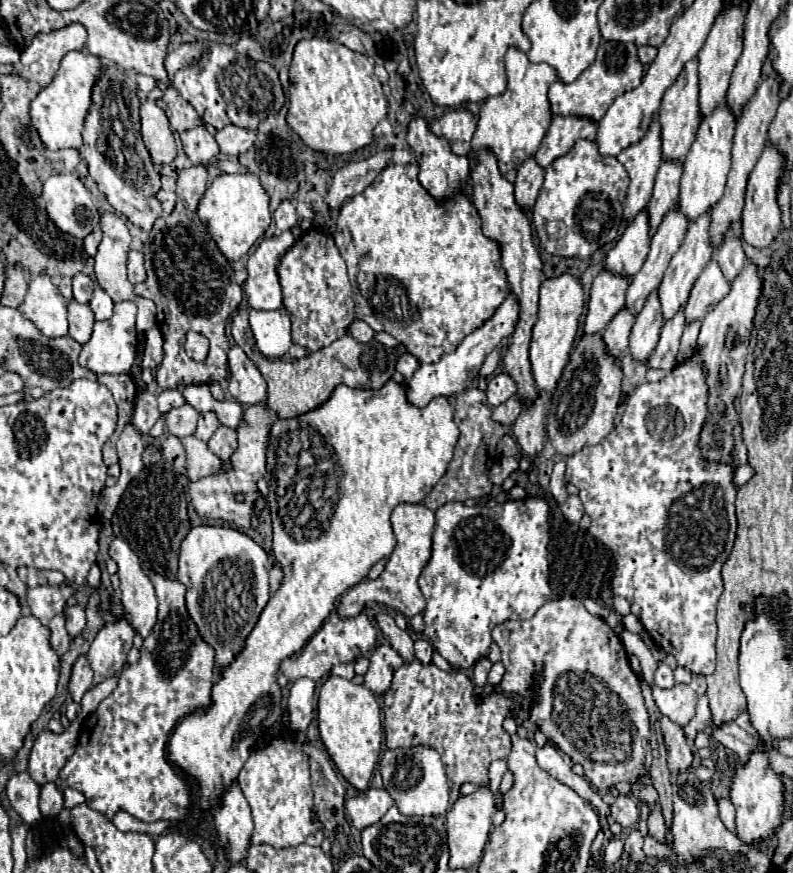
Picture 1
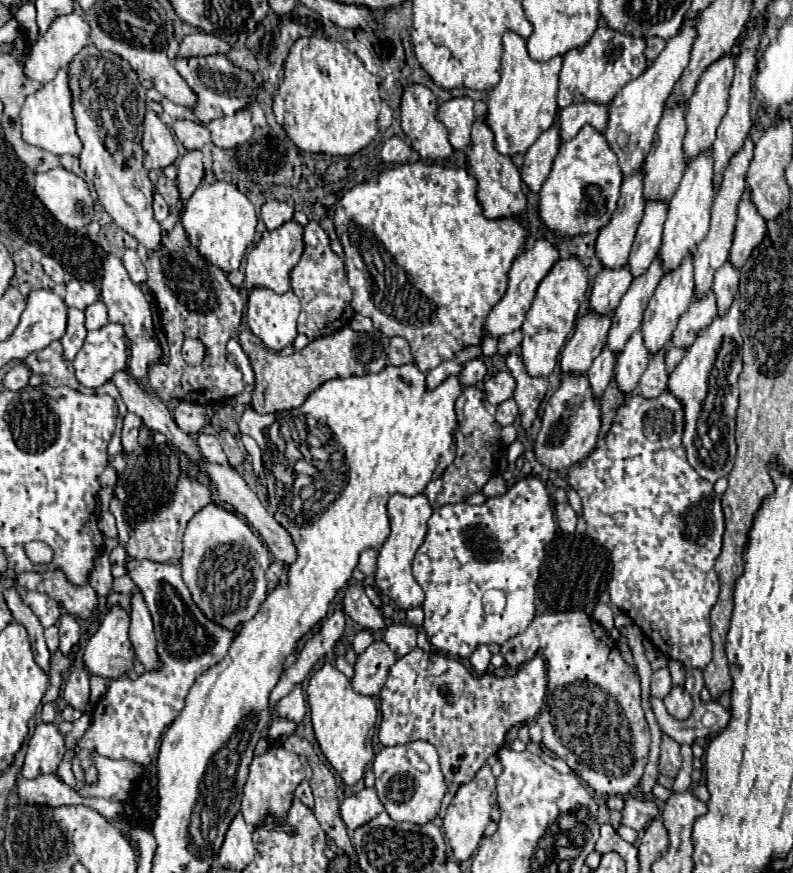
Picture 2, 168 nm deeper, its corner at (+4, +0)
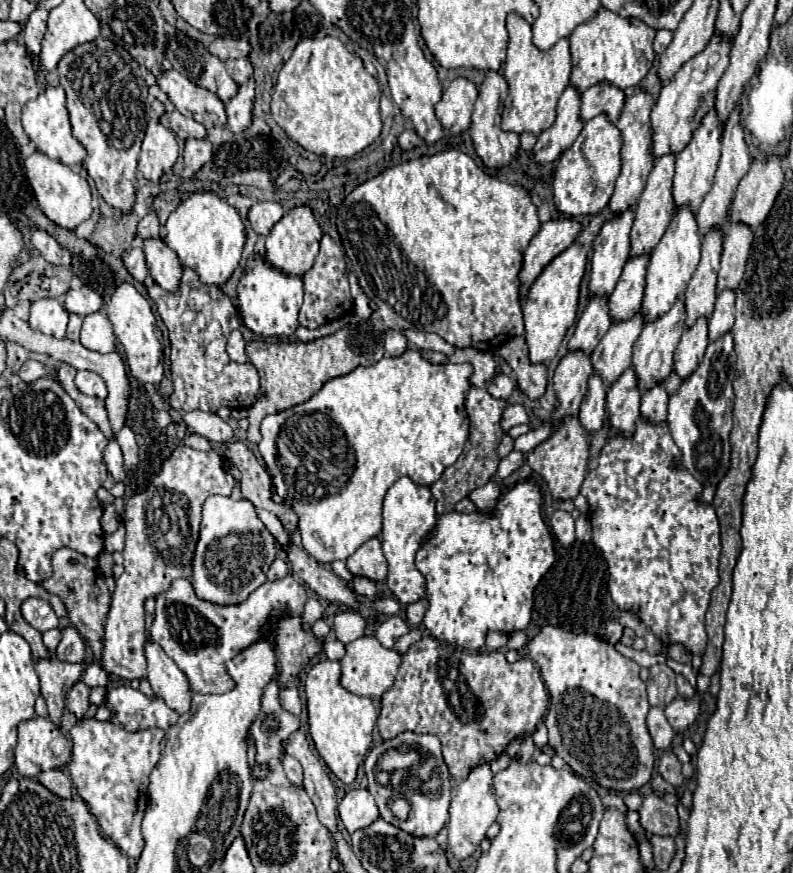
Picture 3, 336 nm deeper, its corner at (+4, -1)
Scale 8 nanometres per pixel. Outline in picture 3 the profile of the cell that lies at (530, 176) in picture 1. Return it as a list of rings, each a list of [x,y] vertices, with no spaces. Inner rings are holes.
[[[572,84],[562,92],[556,110],[556,122],[538,136],[534,146],[536,162],[540,164],[554,162],[564,150],[572,146],[584,128],[584,120],[580,118],[580,92]]]

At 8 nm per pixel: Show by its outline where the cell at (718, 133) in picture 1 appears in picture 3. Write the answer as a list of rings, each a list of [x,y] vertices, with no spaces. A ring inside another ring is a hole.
[[[680,208],[666,234],[662,236],[660,244],[654,248],[648,264],[648,274],[646,274],[646,288],[644,288],[644,298],[640,306],[640,314],[644,314],[644,322],[654,322],[662,314],[666,314],[672,304],[678,300],[678,296],[684,292],[688,280],[692,278],[692,272],[696,270],[700,262],[700,236],[698,236],[698,224],[696,216],[688,208]]]

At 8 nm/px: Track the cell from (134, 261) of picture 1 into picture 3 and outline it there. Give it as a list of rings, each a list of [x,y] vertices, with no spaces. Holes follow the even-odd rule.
[[[132,248],[132,250],[128,252],[128,256],[124,258],[124,266],[126,266],[126,270],[128,270],[138,282],[144,282],[144,280],[146,280],[148,268],[146,268],[146,260],[144,260],[142,248]]]

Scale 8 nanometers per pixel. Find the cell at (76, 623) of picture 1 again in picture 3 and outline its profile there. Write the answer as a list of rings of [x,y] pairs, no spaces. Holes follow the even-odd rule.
[[[64,628],[62,630],[62,640],[56,648],[56,658],[62,662],[82,662],[86,654],[86,644],[84,638],[78,634],[76,628]]]

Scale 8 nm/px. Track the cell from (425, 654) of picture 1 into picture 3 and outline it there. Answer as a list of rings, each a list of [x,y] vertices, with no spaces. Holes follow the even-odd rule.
[[[370,616],[368,618],[368,624],[376,624],[376,638],[386,648],[392,648],[396,638],[400,638],[406,632],[410,632],[410,626],[400,616],[390,616],[388,620],[382,620],[382,622],[378,622],[376,616]]]

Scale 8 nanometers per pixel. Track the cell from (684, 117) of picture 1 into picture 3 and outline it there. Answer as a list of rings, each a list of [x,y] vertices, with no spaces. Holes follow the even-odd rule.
[[[668,154],[668,156],[654,160],[654,168],[648,176],[646,190],[642,192],[638,208],[636,208],[636,220],[632,226],[632,254],[630,254],[630,258],[634,258],[636,254],[652,254],[652,250],[656,248],[656,242],[660,242],[660,238],[664,236],[664,230],[668,228],[668,222],[672,220],[672,212],[674,212],[672,178],[674,178],[674,156]]]

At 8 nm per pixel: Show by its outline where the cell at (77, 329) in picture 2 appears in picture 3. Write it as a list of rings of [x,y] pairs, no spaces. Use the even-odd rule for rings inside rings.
[[[70,314],[70,320],[68,320],[68,330],[66,330],[66,338],[68,340],[78,340],[80,336],[80,326],[82,326],[82,318],[78,314]]]

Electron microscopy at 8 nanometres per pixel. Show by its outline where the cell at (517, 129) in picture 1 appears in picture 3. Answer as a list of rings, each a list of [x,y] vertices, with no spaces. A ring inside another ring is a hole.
[[[516,12],[508,14],[506,22],[510,40],[508,40],[508,58],[504,64],[504,76],[508,80],[508,98],[504,102],[502,114],[502,128],[512,130],[516,134],[534,132],[540,134],[554,124],[556,118],[556,102],[564,88],[570,82],[572,58],[570,58],[570,44],[568,38],[560,38],[552,50],[540,50],[532,42],[532,26]]]

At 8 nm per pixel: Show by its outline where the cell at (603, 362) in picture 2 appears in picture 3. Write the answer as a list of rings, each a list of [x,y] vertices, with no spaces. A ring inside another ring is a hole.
[[[592,376],[588,380],[588,392],[584,396],[584,402],[578,414],[578,420],[586,430],[586,434],[592,434],[602,428],[604,416],[606,416],[604,402],[606,402],[606,384],[598,376]]]

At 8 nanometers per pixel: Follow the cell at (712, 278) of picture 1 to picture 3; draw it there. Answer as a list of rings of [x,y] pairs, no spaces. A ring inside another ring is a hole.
[[[700,318],[692,328],[684,330],[682,340],[674,354],[674,370],[684,380],[696,366],[700,364],[700,358],[704,356],[704,350],[708,346],[708,320]]]

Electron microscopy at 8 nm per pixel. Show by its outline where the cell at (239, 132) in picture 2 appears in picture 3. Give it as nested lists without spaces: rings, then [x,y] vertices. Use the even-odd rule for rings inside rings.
[[[250,78],[244,82],[244,86],[238,86],[238,94],[226,104],[228,114],[228,128],[232,132],[242,132],[250,126],[252,120],[252,106],[254,106],[254,90],[256,82]]]

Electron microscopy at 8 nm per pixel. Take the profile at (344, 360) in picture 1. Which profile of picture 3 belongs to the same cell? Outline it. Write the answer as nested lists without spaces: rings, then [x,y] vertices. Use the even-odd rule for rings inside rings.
[[[370,322],[348,324],[338,332],[312,340],[312,342],[266,342],[254,340],[248,342],[246,354],[250,362],[256,366],[260,374],[260,388],[262,388],[262,402],[256,402],[248,410],[250,425],[247,430],[247,439],[252,444],[259,444],[262,439],[260,422],[264,416],[282,412],[296,404],[310,400],[328,380],[352,372],[356,366],[372,366],[384,356],[384,342],[382,334],[374,332]]]

